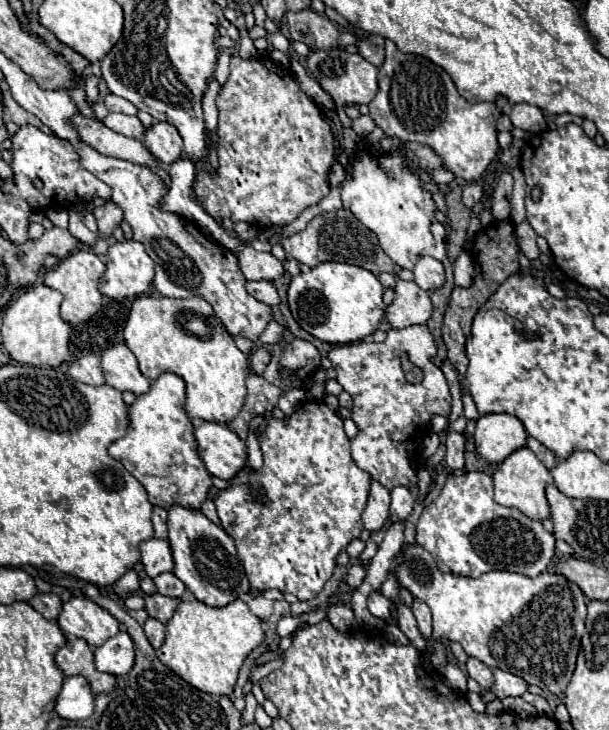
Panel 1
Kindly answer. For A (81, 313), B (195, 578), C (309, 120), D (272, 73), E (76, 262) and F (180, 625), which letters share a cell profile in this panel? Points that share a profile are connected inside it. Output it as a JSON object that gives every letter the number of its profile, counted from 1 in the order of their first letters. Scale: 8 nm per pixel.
{"A":1,"B":2,"C":3,"D":3,"E":1,"F":4}

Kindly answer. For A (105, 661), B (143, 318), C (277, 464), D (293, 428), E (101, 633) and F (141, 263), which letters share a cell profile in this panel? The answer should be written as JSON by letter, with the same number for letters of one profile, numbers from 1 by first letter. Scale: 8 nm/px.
{"A":1,"B":2,"C":3,"D":3,"E":4,"F":5}

